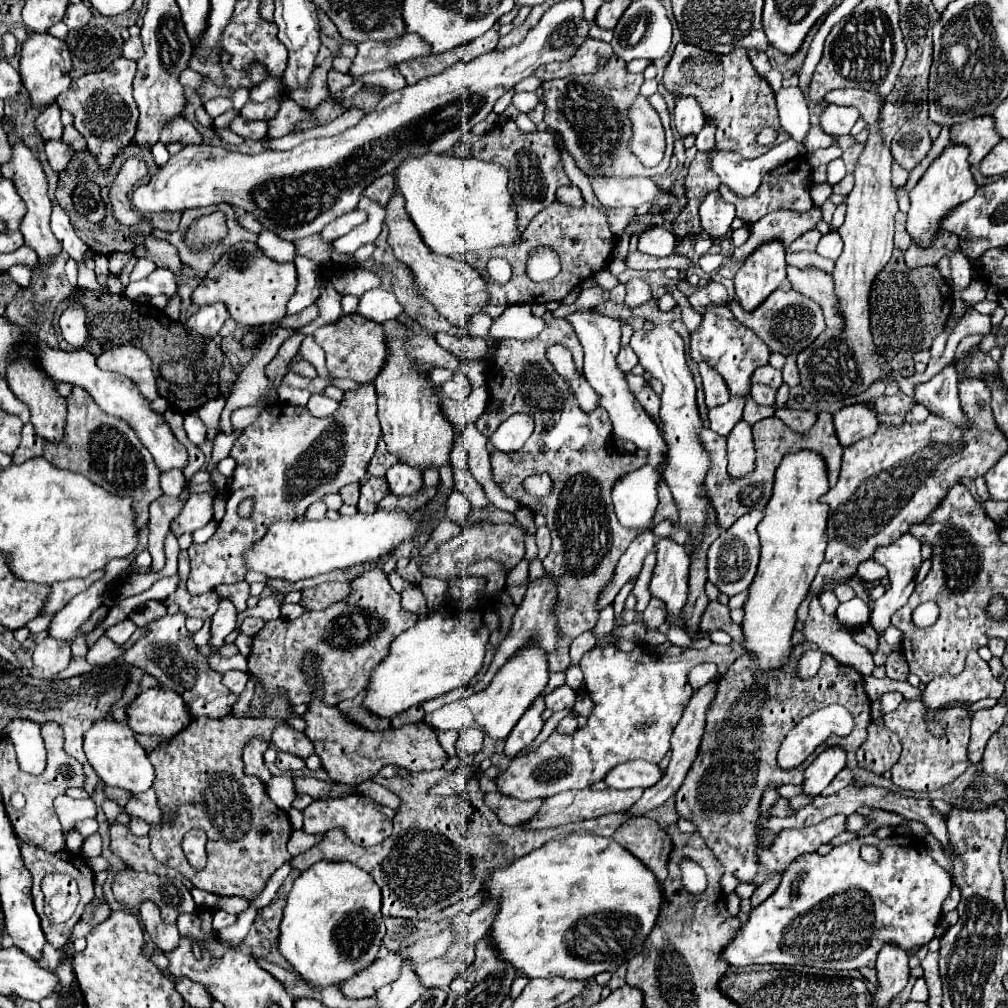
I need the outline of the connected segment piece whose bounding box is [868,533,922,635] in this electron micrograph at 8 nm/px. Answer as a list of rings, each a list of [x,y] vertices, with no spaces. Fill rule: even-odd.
[[[904,533],[898,541],[886,545],[886,547],[878,547],[878,549],[874,551],[874,555],[872,555],[872,559],[874,559],[876,563],[880,563],[882,567],[886,567],[888,577],[890,577],[890,589],[888,589],[878,601],[874,601],[874,609],[872,609],[872,615],[870,615],[870,621],[868,621],[868,625],[870,625],[874,631],[878,631],[880,635],[884,635],[886,629],[890,627],[890,617],[894,615],[894,611],[900,609],[900,607],[908,601],[908,597],[912,595],[914,575],[916,575],[916,571],[918,571],[918,567],[920,567],[920,563],[922,563],[920,547],[922,547],[922,543],[920,543],[916,537],[912,537],[910,533]]]

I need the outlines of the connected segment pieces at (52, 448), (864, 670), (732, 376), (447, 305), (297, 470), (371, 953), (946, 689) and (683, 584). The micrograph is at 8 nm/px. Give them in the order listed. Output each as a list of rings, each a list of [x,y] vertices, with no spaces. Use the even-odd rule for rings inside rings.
[[[74,387],[66,401],[66,437],[60,443],[46,443],[46,440],[36,435],[33,425],[29,422],[22,428],[20,445],[12,457],[14,463],[24,463],[26,459],[33,457],[44,457],[58,469],[68,469],[86,475],[90,481],[98,483],[110,493],[134,497],[138,527],[142,529],[148,523],[148,505],[164,495],[160,489],[160,471],[154,465],[154,459],[150,457],[148,449],[138,441],[134,431],[124,421],[102,413],[102,409],[94,405],[92,397],[84,389]]]
[[[818,597],[809,603],[808,619],[804,621],[802,635],[806,641],[814,641],[820,651],[830,653],[842,665],[856,667],[862,675],[870,675],[874,669],[870,649],[858,645],[852,633],[838,621],[835,615],[826,614]]]
[[[708,307],[704,321],[702,321],[702,327],[696,333],[692,333],[690,355],[694,361],[698,361],[698,363],[706,361],[710,367],[718,369],[718,373],[728,383],[728,389],[732,395],[746,397],[746,407],[744,407],[744,421],[746,423],[754,425],[756,421],[774,415],[774,407],[758,405],[750,397],[750,375],[754,373],[754,369],[758,369],[760,365],[766,365],[770,361],[772,351],[768,349],[768,345],[760,337],[756,337],[756,333],[746,329],[742,323],[738,323],[728,307]]]
[[[388,173],[388,175],[378,177],[372,185],[368,185],[364,195],[370,199],[376,199],[380,205],[386,207],[386,225],[390,229],[388,243],[394,249],[396,259],[400,259],[402,263],[406,263],[412,269],[416,289],[438,309],[440,315],[444,315],[450,323],[454,323],[458,327],[466,327],[468,317],[472,313],[478,313],[480,307],[488,303],[488,289],[486,289],[482,275],[464,261],[456,261],[446,255],[434,255],[434,251],[430,251],[428,245],[422,241],[422,235],[418,233],[416,225],[410,221],[410,215],[406,213],[406,207],[404,207],[402,193],[400,191],[394,193],[394,187],[396,187],[394,175]]]
[[[362,383],[358,389],[344,391],[342,401],[338,401],[340,407],[328,415],[328,417],[314,417],[310,415],[306,405],[292,405],[292,403],[272,403],[264,407],[258,415],[258,419],[242,429],[238,439],[234,441],[230,449],[230,457],[236,459],[236,469],[232,475],[232,487],[228,495],[226,515],[220,521],[216,533],[204,543],[204,545],[190,545],[190,577],[186,581],[186,589],[192,597],[206,593],[208,589],[214,589],[218,585],[230,585],[244,581],[248,567],[244,561],[246,549],[250,549],[254,543],[258,543],[268,527],[274,521],[292,521],[304,515],[308,505],[314,501],[320,501],[326,493],[338,493],[348,483],[360,483],[366,475],[366,467],[376,451],[376,443],[380,439],[380,423],[376,417],[376,389],[372,383]],[[254,497],[254,513],[250,519],[240,519],[236,513],[236,507],[242,499]]]
[[[320,861],[314,863],[306,873],[294,881],[294,887],[288,895],[288,903],[284,907],[284,919],[280,925],[280,953],[288,963],[296,967],[296,971],[310,981],[312,985],[326,987],[330,983],[344,983],[360,969],[368,967],[382,945],[382,937],[386,933],[382,919],[382,895],[380,887],[374,885],[370,873],[352,865],[348,861]]]
[[[974,651],[974,653],[968,653],[966,657],[966,667],[960,675],[946,675],[946,677],[934,677],[934,681],[930,681],[926,685],[926,691],[924,691],[924,701],[926,701],[926,709],[928,711],[936,711],[940,707],[944,707],[946,703],[950,701],[978,701],[978,699],[984,699],[984,697],[994,697],[994,699],[1000,699],[1004,695],[1004,683],[1000,683],[992,671],[990,671],[990,665]]]
[[[662,537],[656,543],[656,567],[648,591],[652,597],[662,599],[668,605],[668,621],[680,621],[678,613],[686,601],[688,591],[688,571],[690,559],[686,549],[678,545],[672,537]]]

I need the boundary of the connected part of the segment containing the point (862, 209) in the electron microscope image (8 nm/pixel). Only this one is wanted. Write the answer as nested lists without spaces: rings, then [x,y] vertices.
[[[878,123],[870,127],[870,137],[866,141],[866,149],[858,159],[854,169],[854,189],[850,191],[846,203],[846,219],[844,225],[838,229],[844,251],[836,261],[834,267],[834,287],[842,305],[842,313],[846,313],[846,329],[834,331],[826,329],[814,345],[810,345],[804,353],[798,355],[798,369],[800,369],[800,383],[806,393],[814,395],[816,399],[826,399],[830,403],[842,401],[850,395],[858,395],[866,391],[866,387],[880,379],[880,369],[874,361],[874,343],[870,333],[870,311],[868,311],[868,297],[870,285],[878,271],[890,261],[892,247],[894,247],[894,215],[898,213],[896,191],[890,183],[890,163],[892,155],[890,149],[882,145],[882,137],[878,135]]]

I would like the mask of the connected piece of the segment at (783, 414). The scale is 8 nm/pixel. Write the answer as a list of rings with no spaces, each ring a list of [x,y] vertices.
[[[780,407],[776,409],[776,415],[794,431],[798,433],[806,433],[810,429],[810,425],[814,425],[816,421],[816,413],[814,411],[806,411],[806,409],[788,409],[788,407]]]

